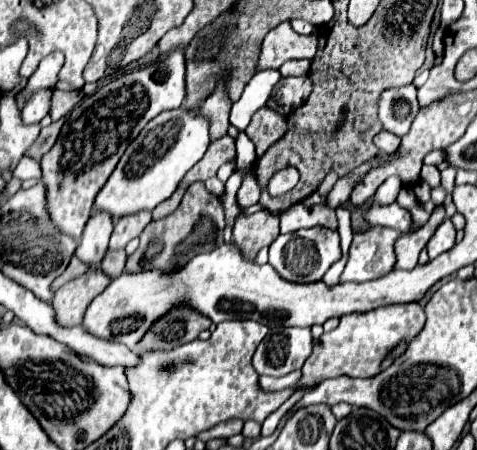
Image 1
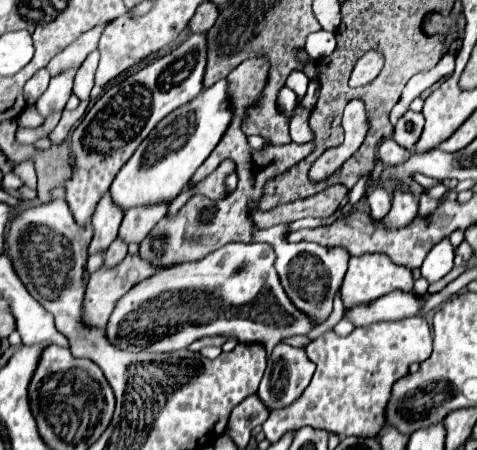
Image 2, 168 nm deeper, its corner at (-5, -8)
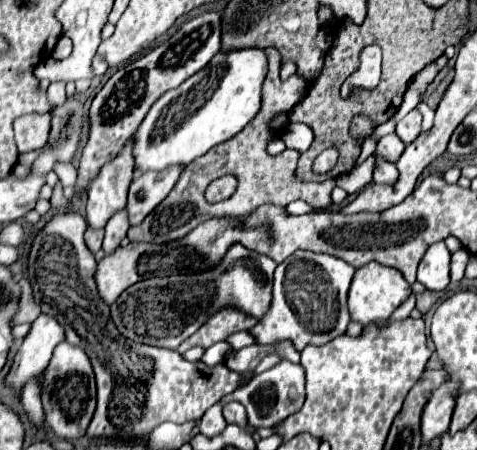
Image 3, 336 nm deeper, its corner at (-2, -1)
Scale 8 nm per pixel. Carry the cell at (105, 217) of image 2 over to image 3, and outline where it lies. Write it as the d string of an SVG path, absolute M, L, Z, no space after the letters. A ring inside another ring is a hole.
M127 143L113 163L103 165L101 173L89 187L87 223L93 229L103 229L113 213L121 211L127 203L127 189L133 177L131 145L133 143Z

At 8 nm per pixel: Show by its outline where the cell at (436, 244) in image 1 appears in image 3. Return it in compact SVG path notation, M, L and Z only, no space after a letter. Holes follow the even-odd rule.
M443 241L433 243L419 263L417 281L421 281L431 291L445 289L449 283L449 261L451 253L447 251L445 243Z

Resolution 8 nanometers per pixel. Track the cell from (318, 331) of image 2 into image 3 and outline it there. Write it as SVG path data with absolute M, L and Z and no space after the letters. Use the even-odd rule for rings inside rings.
M289 339L277 341L277 343L275 343L275 353L277 353L279 357L283 357L283 359L289 359L291 363L299 363L299 351L295 349L293 341L289 341Z

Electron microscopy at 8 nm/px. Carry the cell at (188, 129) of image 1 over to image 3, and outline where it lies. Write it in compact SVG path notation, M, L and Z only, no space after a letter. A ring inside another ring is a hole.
M239 49L217 53L207 67L197 71L177 89L161 95L139 125L133 143L135 173L165 171L171 165L189 165L211 147L239 133L261 107L261 83L267 75L263 49Z

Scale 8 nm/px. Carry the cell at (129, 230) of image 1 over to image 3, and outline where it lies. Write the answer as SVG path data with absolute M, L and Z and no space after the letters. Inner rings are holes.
M167 169L165 173L145 173L135 177L129 187L127 215L131 225L139 225L173 189L181 169Z

